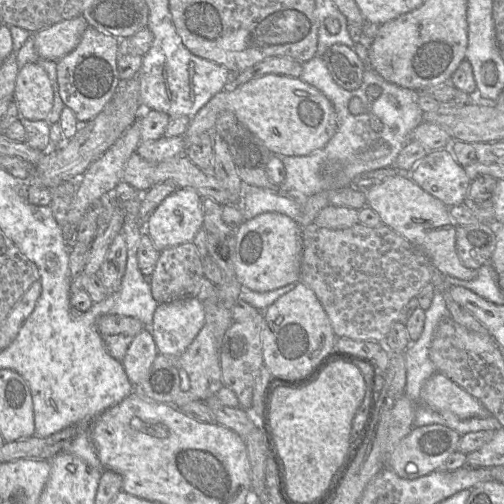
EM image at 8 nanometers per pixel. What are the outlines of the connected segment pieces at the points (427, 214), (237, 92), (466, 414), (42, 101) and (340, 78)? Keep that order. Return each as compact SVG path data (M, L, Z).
M399 172L363 190L367 205L379 214L384 225L422 249L438 273L472 280L477 274L477 269L465 267L457 255L456 225L449 214L449 207L423 190L409 177L409 173Z
M266 74L237 87L216 93L192 118L182 136L186 147L205 132L214 132L218 114L228 110L255 134L275 155L302 156L324 147L336 132L336 113L332 103L314 86L300 77Z
M435 372L421 389L421 403L437 412L449 411L460 418L486 418L491 413L466 390L440 372Z
M36 62L18 71L14 98L19 113L28 120L47 120L53 107L53 87L46 71Z
M333 44L322 56L333 80L346 90L356 90L363 80L364 64L354 49Z

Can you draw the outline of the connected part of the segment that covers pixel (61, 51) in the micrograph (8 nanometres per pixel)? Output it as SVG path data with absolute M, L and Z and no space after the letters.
M78 16L32 33L39 59L57 62L76 48L87 27L85 19Z

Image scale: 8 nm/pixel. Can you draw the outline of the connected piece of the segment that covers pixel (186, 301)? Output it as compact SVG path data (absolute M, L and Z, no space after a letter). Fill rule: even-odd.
M196 296L160 303L154 312L151 325L158 353L182 354L204 324L203 302Z

